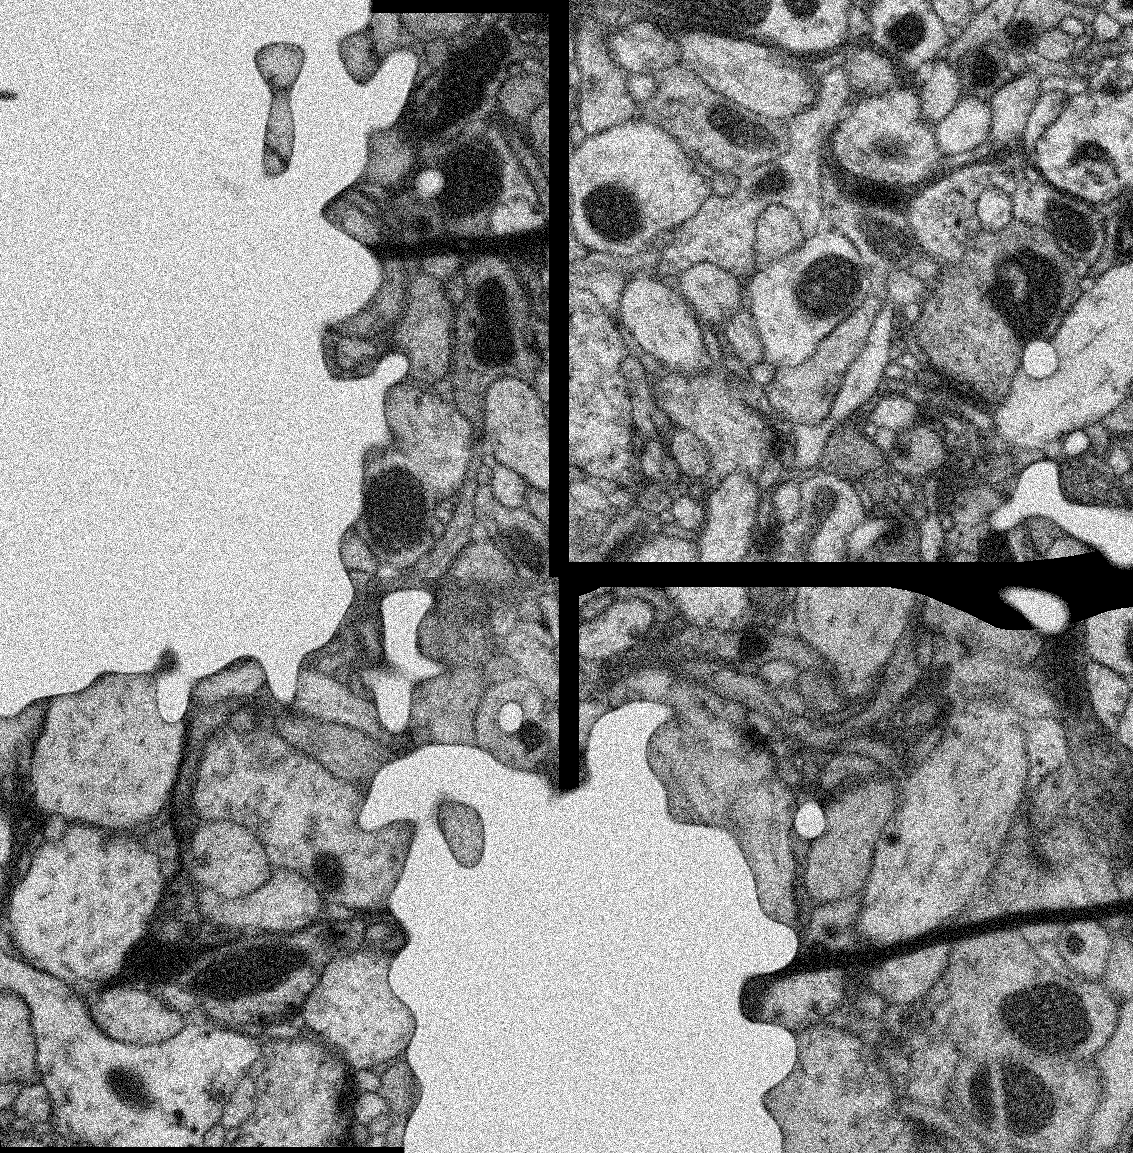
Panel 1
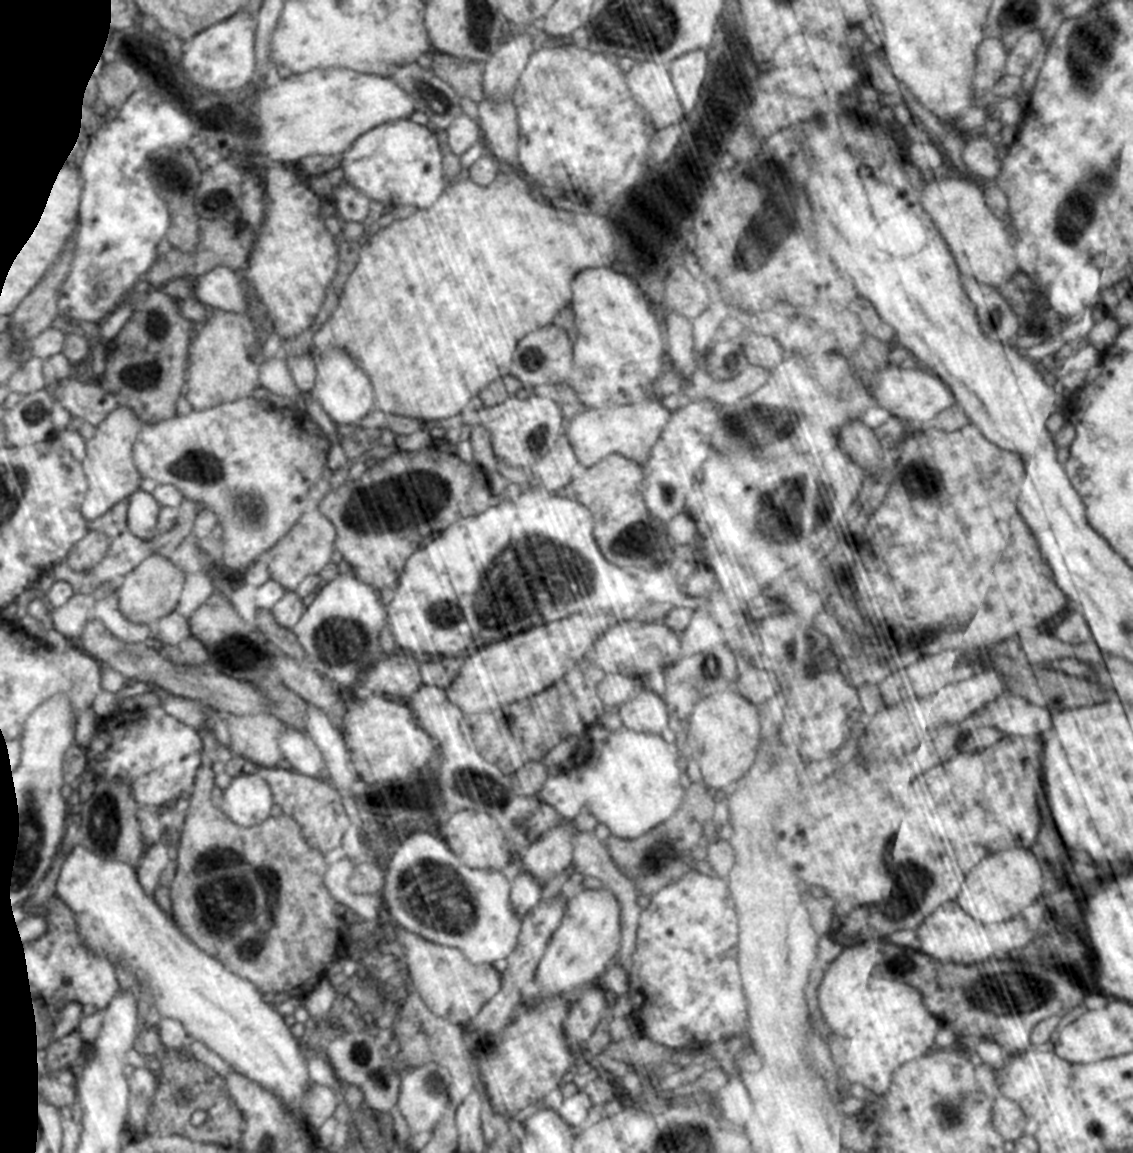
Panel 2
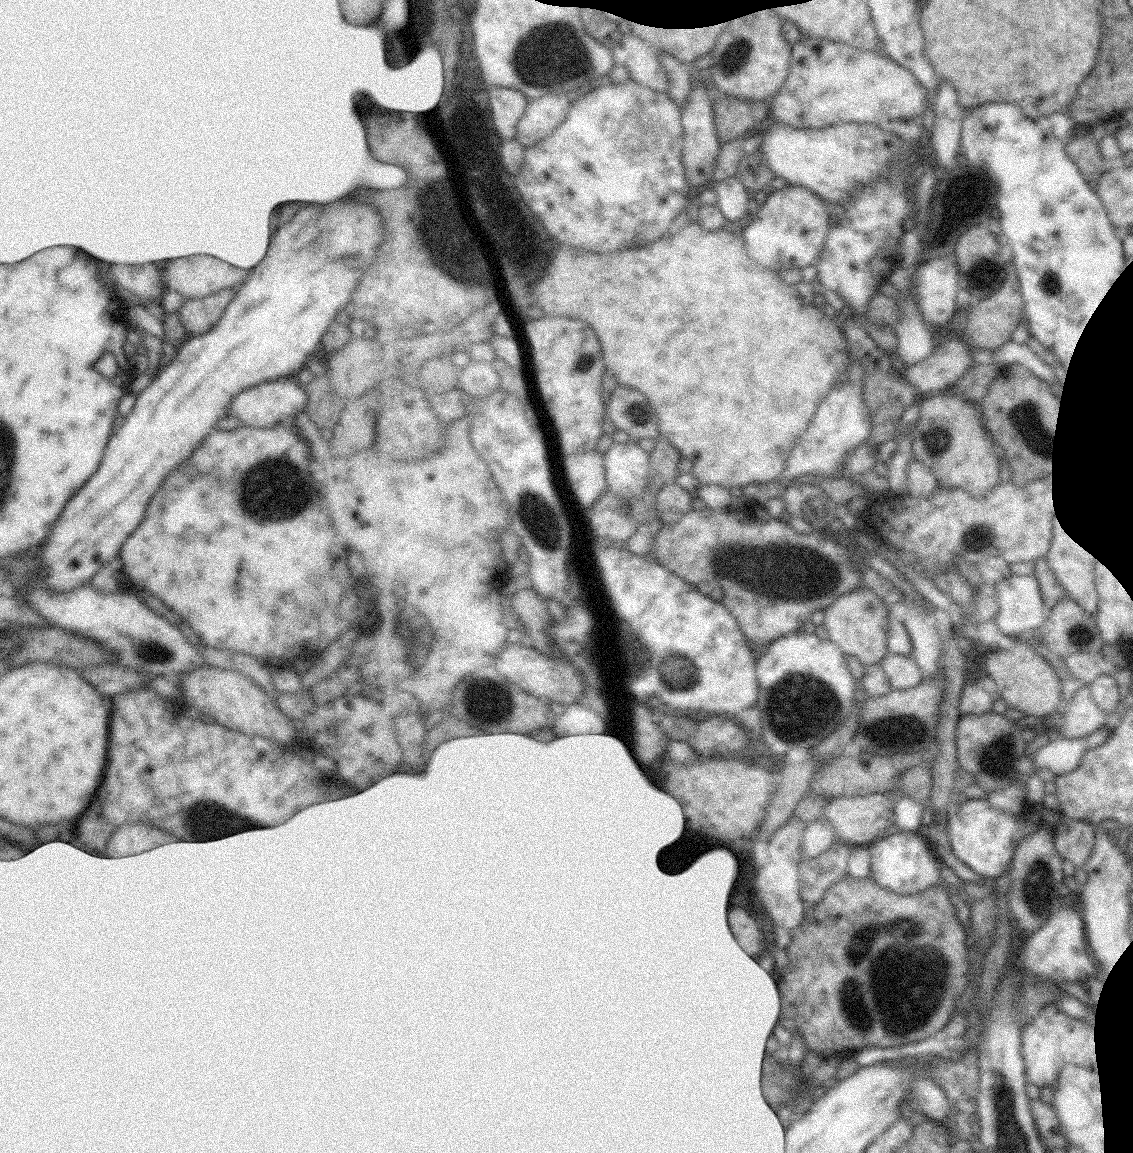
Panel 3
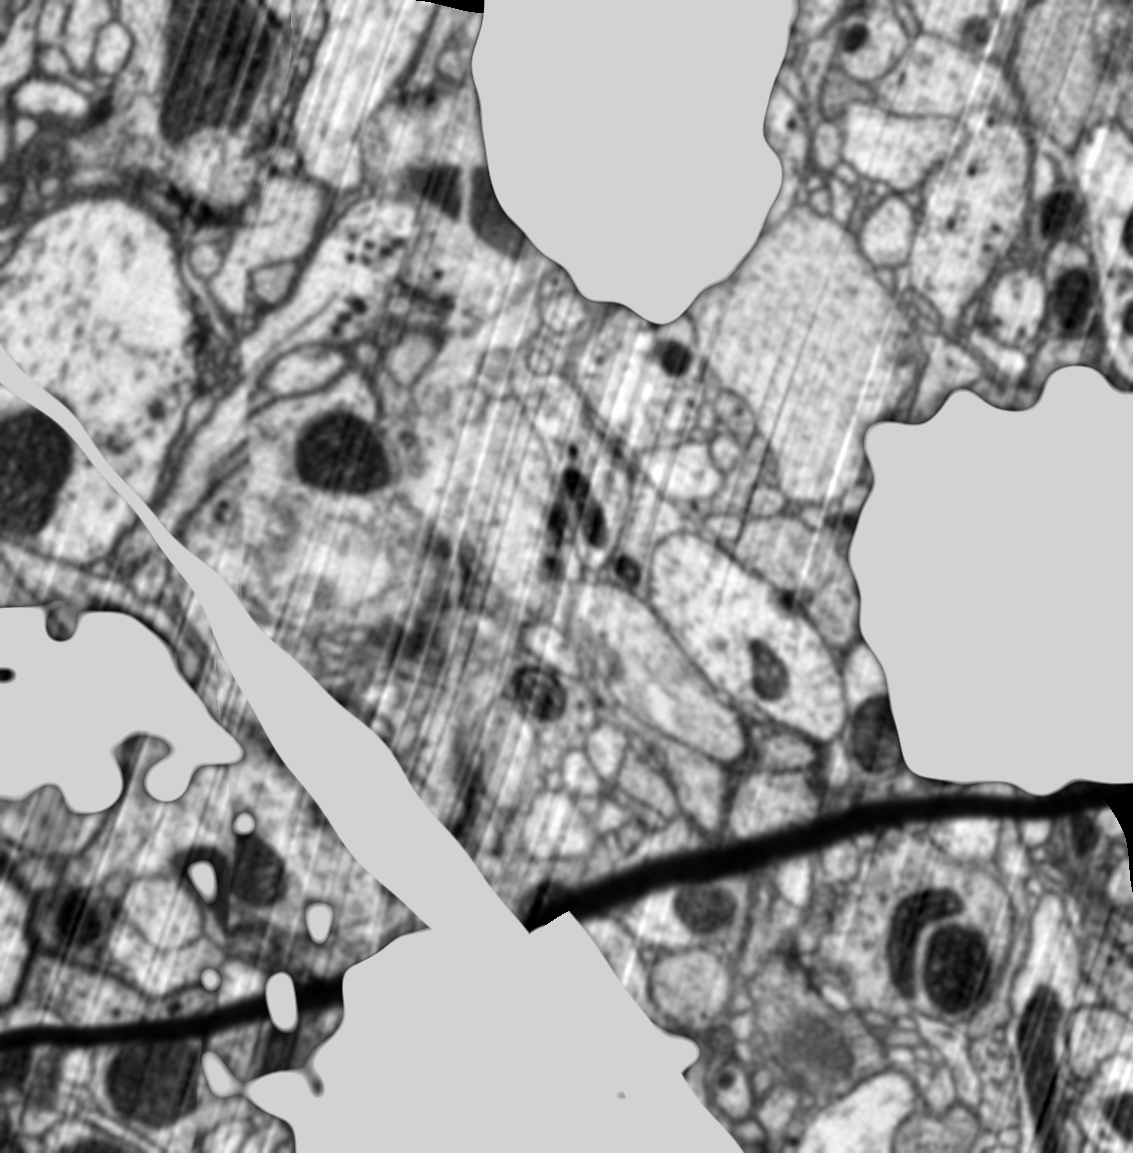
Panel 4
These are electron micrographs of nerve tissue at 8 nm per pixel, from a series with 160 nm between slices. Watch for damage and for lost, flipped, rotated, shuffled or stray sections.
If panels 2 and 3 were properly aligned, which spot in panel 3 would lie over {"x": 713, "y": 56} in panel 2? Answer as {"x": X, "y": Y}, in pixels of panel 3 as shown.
{"x": 486, "y": 93}

